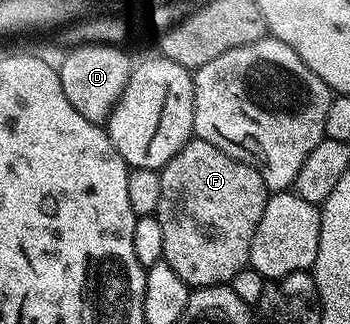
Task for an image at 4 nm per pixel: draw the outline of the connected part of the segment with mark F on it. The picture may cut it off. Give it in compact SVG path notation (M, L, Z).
M195 137L186 143L168 164L163 166L160 180L160 204L156 217L164 232L164 261L191 288L228 284L236 272L245 268L250 260L252 236L264 216L268 191L260 172L208 144L203 138Z

